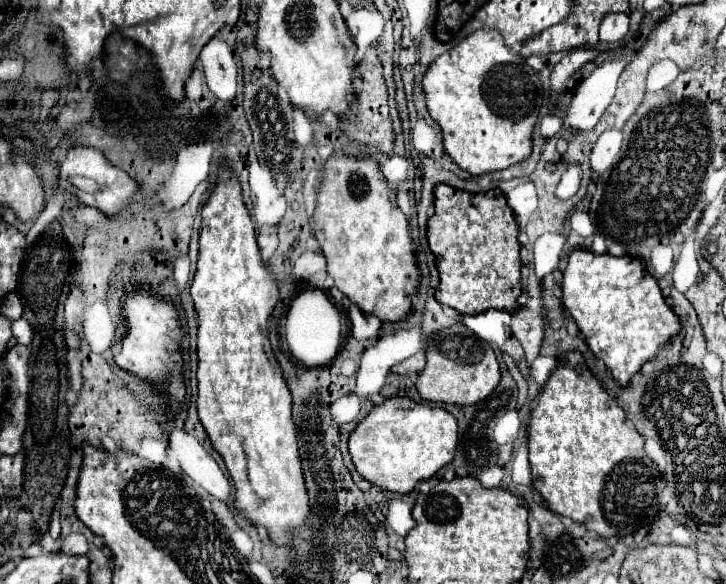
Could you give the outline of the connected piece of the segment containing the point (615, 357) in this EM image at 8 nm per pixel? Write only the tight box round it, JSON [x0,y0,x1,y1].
[561,249,681,387]

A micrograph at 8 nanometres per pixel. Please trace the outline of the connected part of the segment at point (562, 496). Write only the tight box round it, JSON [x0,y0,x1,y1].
[529,351,661,539]

